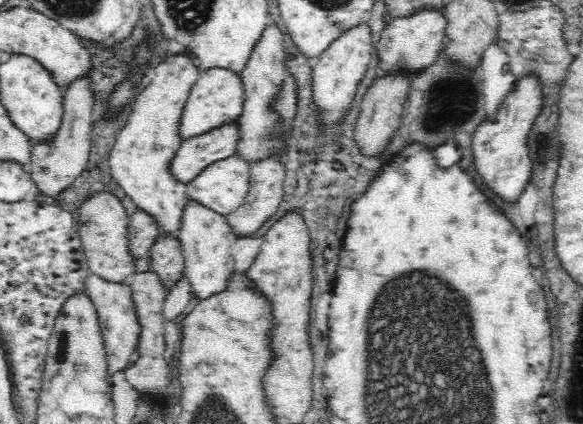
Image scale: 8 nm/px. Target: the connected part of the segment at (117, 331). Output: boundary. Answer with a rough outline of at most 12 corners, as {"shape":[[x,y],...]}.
{"shape":[[88,272],[109,371],[134,357],[140,329],[128,286]]}

